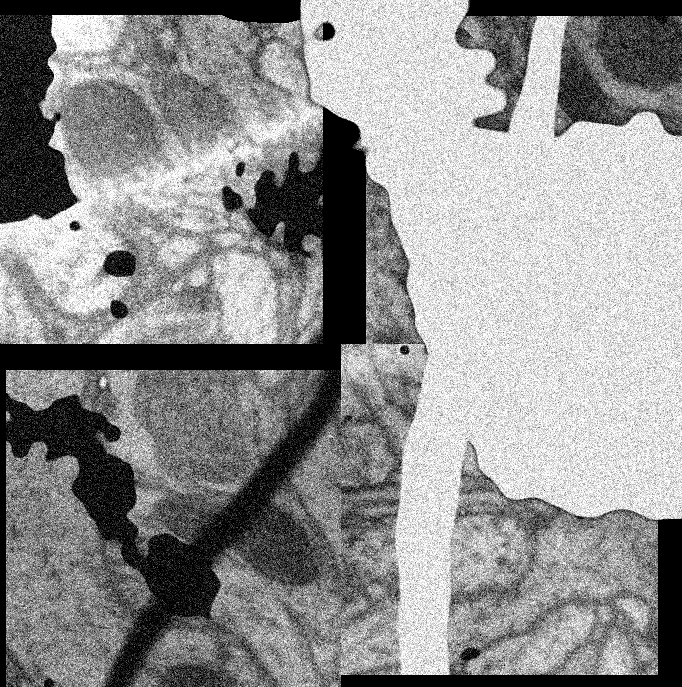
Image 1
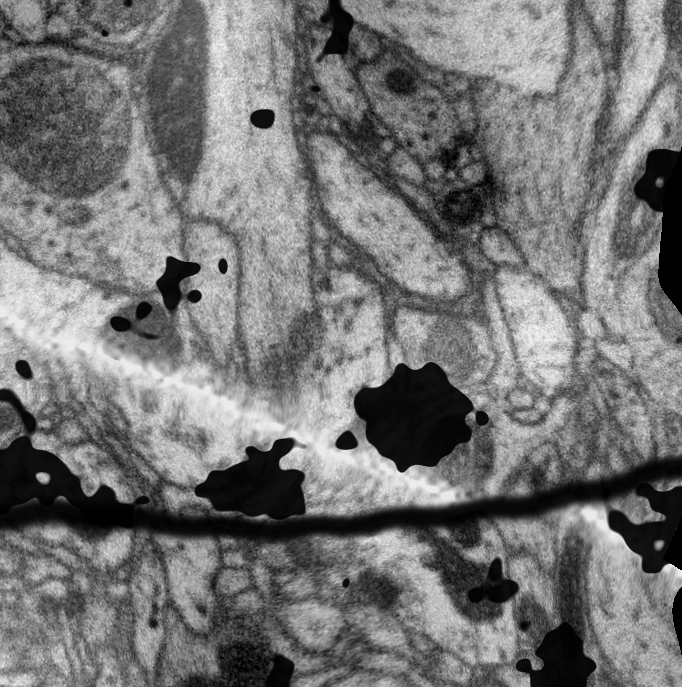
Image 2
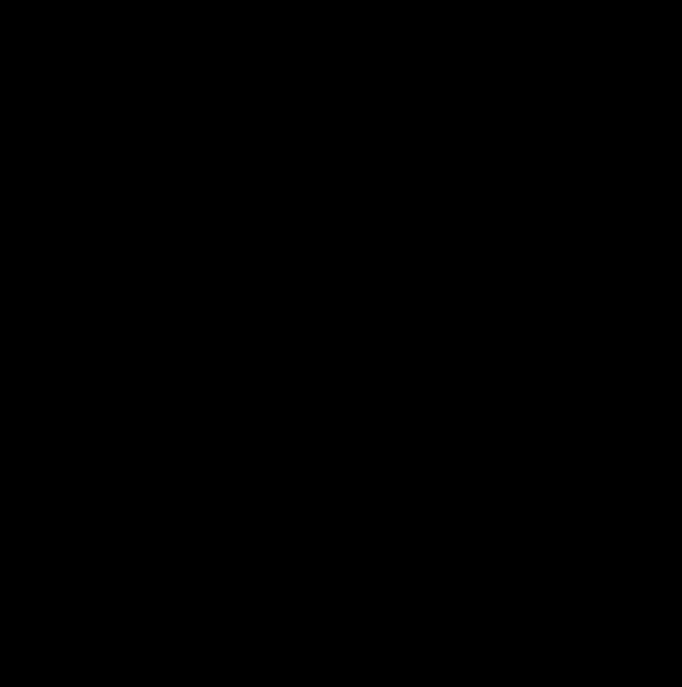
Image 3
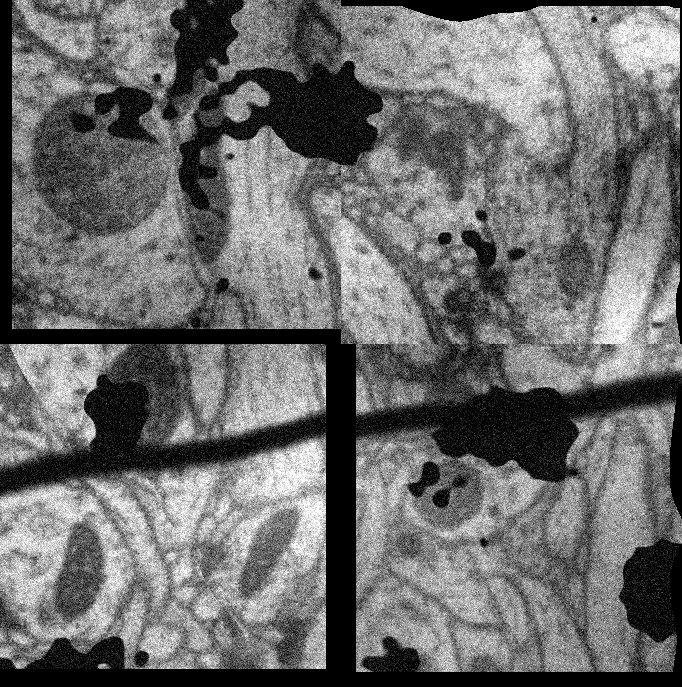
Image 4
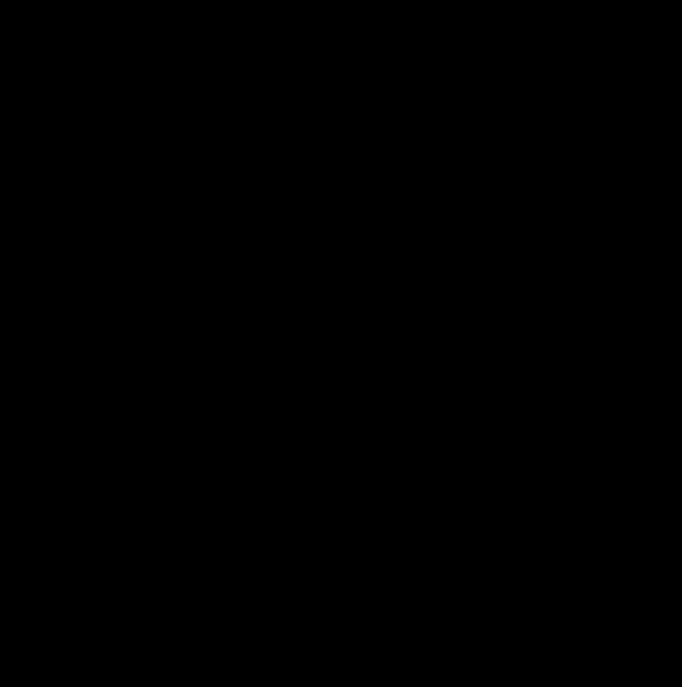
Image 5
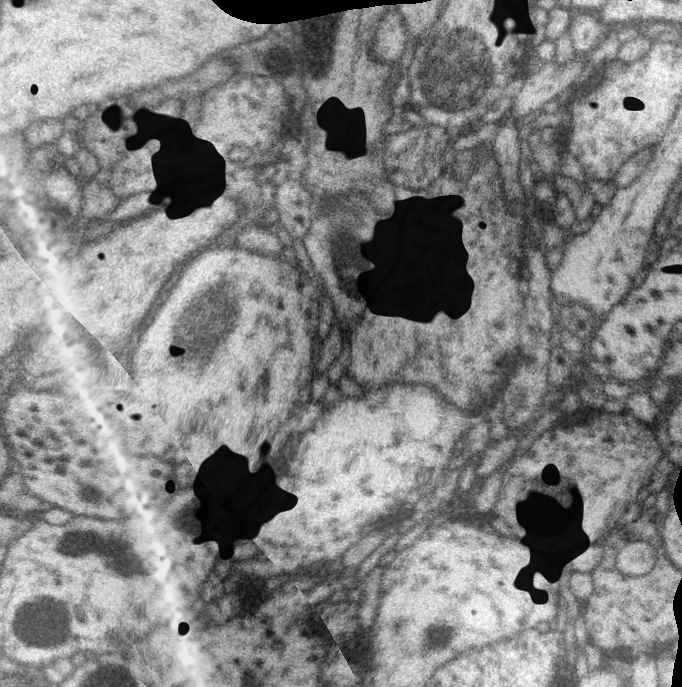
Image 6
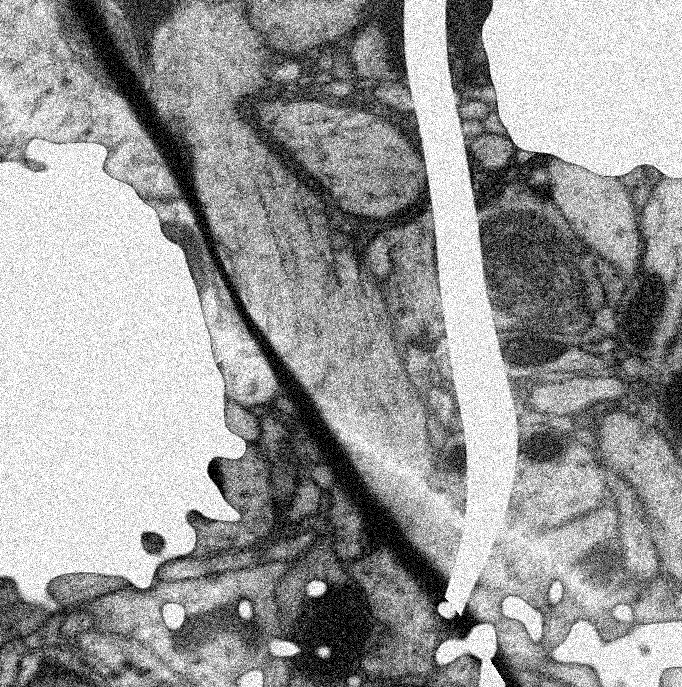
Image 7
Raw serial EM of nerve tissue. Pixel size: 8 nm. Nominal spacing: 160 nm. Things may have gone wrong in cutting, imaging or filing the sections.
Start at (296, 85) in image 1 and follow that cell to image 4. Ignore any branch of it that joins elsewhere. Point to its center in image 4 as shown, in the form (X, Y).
(645, 45)

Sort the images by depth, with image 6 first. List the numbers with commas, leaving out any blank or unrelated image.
6, 2, 4, 7, 1

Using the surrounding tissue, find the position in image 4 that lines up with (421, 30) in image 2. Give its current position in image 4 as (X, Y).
(466, 93)

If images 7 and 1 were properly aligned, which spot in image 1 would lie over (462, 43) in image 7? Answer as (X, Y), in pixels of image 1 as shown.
(122, 159)

